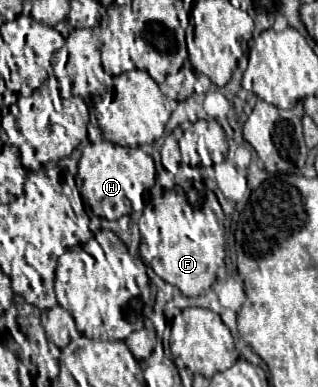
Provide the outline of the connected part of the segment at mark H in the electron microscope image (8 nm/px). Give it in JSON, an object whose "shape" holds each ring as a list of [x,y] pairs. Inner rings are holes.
{"shape":[[[101,139],[83,148],[75,182],[81,198],[89,204],[85,204],[85,209],[90,219],[89,228],[95,233],[102,228],[101,218],[117,220],[123,214],[143,212],[146,203],[151,199],[150,194],[145,192],[156,182],[156,169],[153,158],[141,148],[127,148]]]}

